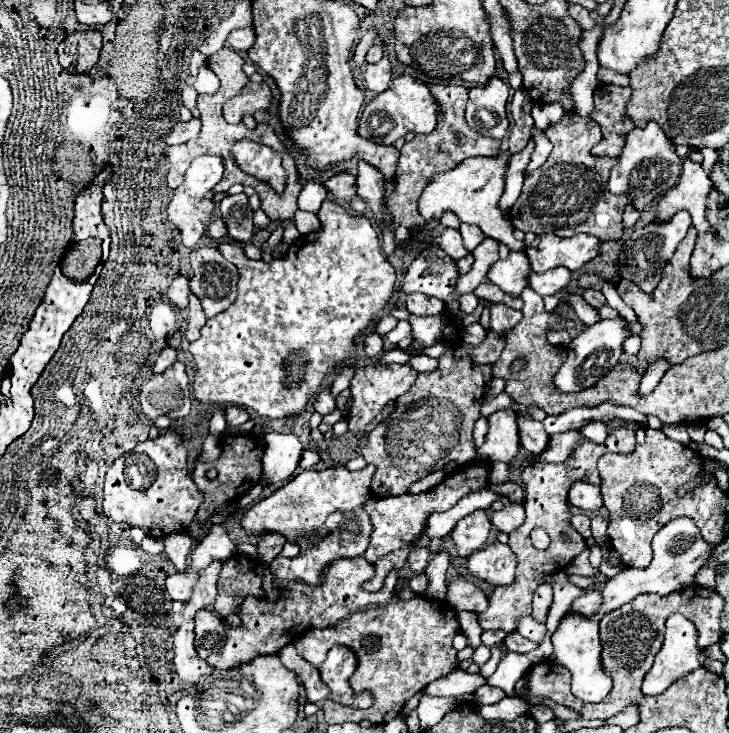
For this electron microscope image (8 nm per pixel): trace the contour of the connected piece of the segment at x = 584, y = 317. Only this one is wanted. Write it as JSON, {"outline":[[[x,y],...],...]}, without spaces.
{"outline":[[[567,294],[566,301],[570,306],[572,306],[572,310],[576,312],[576,316],[586,324],[586,326],[592,326],[596,320],[600,320],[598,318],[598,314],[596,314],[596,310],[580,296],[580,294]]]}

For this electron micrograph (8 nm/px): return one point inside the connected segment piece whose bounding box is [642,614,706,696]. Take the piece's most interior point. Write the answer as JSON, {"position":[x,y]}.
{"position":[680,653]}

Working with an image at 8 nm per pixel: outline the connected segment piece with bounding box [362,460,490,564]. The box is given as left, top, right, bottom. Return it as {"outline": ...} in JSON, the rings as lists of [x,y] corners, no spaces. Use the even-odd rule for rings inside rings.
{"outline":[[[474,460],[466,466],[460,466],[452,470],[438,486],[430,488],[424,494],[404,494],[396,498],[370,498],[362,504],[362,508],[370,514],[370,524],[372,524],[372,540],[366,552],[366,560],[374,564],[378,558],[390,554],[392,550],[404,548],[408,542],[404,538],[418,538],[426,530],[426,522],[430,514],[438,510],[448,510],[454,506],[462,496],[470,492],[480,492],[488,488],[488,474],[490,474],[490,464],[486,460]]]}

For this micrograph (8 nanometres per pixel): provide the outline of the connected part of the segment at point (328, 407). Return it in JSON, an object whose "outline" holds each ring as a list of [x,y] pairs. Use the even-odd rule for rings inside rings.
{"outline":[[[324,388],[318,393],[313,406],[316,412],[324,416],[336,408],[336,400],[330,396],[330,390]]]}

